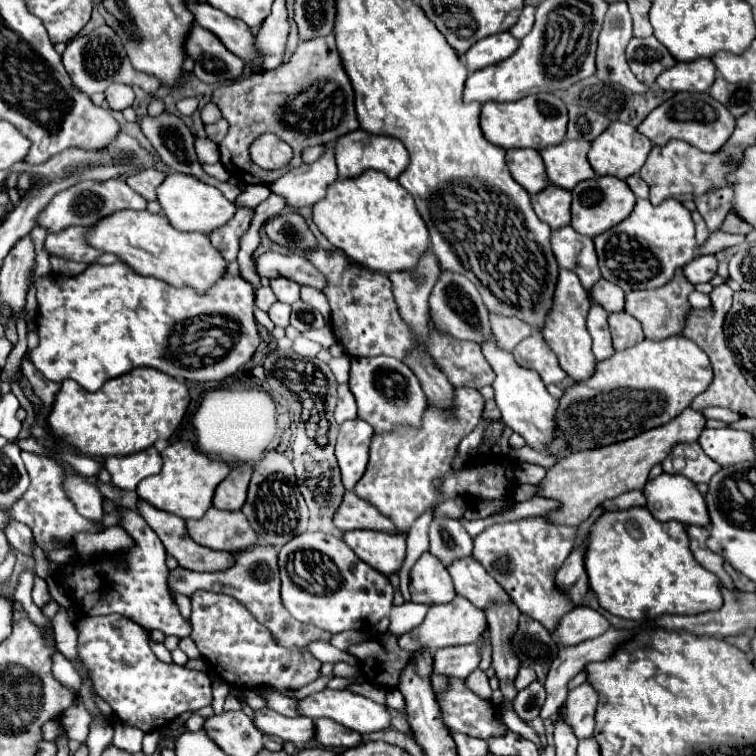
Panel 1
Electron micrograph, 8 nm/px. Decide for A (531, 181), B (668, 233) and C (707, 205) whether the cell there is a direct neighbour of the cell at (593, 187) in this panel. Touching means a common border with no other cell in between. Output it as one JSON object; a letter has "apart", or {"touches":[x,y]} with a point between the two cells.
{"A":"apart","B":{"touches":[620,221]},"C":"apart"}

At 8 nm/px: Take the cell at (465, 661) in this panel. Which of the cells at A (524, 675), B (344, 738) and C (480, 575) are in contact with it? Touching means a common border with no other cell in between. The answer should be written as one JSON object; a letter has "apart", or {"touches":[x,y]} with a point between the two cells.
{"A":"apart","B":"apart","C":"apart"}

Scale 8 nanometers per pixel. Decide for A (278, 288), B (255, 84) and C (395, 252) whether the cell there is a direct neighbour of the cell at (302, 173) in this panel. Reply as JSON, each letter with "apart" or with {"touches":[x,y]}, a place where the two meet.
{"A":"apart","B":{"touches":[285,173]},"C":{"touches":[326,194]}}

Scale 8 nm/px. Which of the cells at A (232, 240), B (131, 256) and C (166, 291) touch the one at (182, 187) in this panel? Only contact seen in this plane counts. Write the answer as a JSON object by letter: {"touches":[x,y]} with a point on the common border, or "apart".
{"A":{"touches":[223,224]},"B":{"touches":[181,230]},"C":"apart"}

